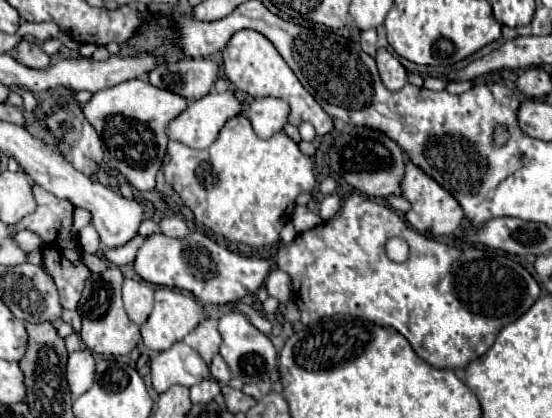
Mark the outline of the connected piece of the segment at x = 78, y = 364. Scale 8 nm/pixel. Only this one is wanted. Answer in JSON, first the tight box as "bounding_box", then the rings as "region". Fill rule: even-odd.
{"bounding_box":[65,350,95,398],"region":[[[79,350],[79,352],[69,354],[65,378],[67,378],[73,398],[89,390],[89,386],[93,384],[93,374],[95,374],[95,360],[89,350]]]}

